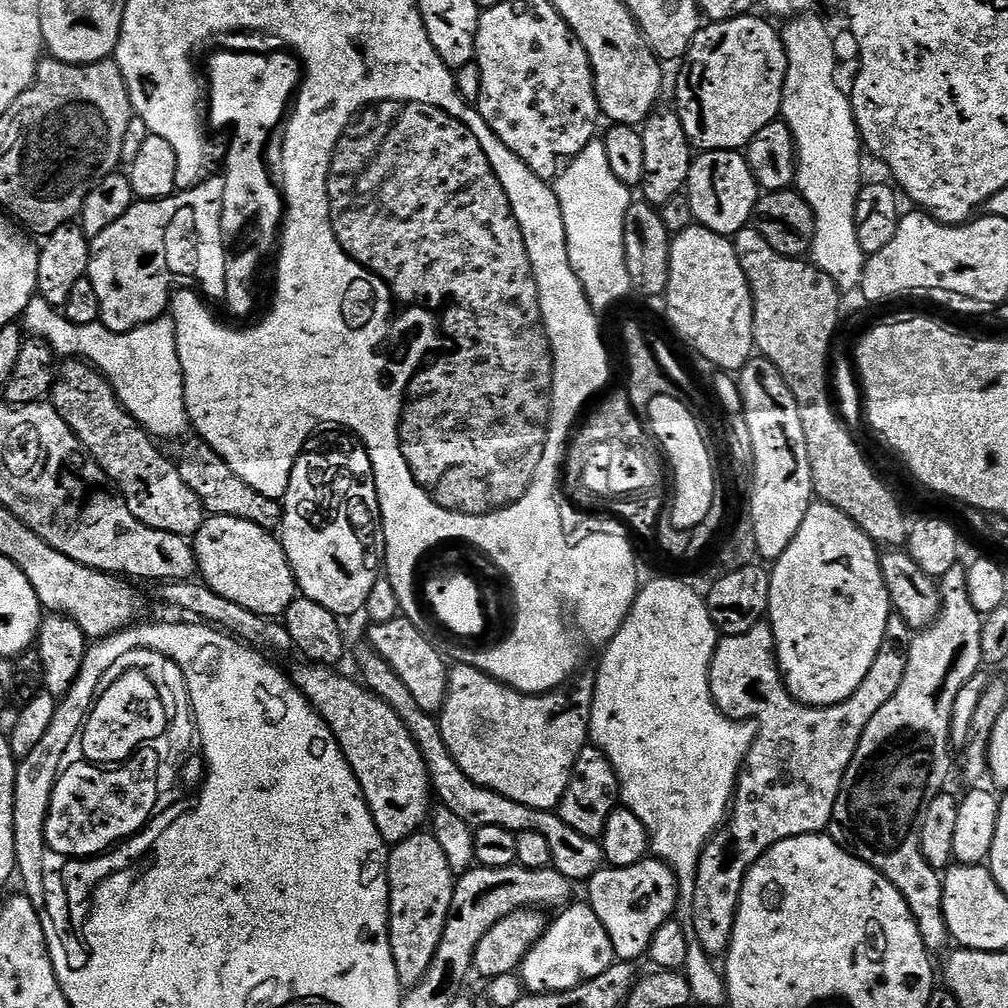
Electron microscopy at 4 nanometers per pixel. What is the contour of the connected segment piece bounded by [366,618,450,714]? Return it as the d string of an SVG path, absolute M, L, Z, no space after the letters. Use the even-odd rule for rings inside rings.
M397 618L381 624L373 623L366 633L367 643L372 643L369 645L380 656L386 658L390 666L394 666L394 672L398 674L398 678L402 678L402 682L406 682L406 686L418 701L418 706L422 706L422 710L436 714L446 702L450 668L449 665L444 665L446 660L440 649L428 639L418 624L407 618Z

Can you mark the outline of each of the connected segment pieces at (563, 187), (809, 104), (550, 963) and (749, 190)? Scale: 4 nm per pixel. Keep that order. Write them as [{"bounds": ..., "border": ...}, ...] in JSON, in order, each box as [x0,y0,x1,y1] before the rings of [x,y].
[{"bounds":[554,138,634,314],"border":[[[593,138],[580,153],[568,161],[554,181],[558,206],[562,206],[562,222],[566,226],[566,246],[570,266],[582,282],[582,290],[597,314],[604,314],[611,304],[632,292],[630,274],[626,270],[624,223],[626,210],[634,196],[629,185],[618,182],[610,161],[606,159],[603,139]]]},{"bounds":[780,14,865,293],"border":[[[800,14],[789,19],[782,28],[782,39],[788,69],[784,83],[784,97],[780,103],[780,116],[787,124],[796,143],[796,178],[795,191],[814,210],[816,229],[810,253],[811,263],[821,268],[836,283],[841,293],[856,292],[862,282],[865,255],[862,246],[858,246],[856,233],[856,199],[862,187],[860,180],[860,152],[862,141],[856,125],[856,116],[852,112],[852,102],[847,91],[840,89],[836,81],[836,44],[828,33],[828,28],[816,17],[816,14]]]},{"bounds":[518,903,616,993],"border":[[[587,903],[575,904],[565,907],[561,911],[565,912],[549,923],[544,936],[521,962],[518,975],[529,993],[565,992],[590,978],[598,978],[598,974],[602,974],[602,970],[609,968],[616,960],[610,934],[606,934],[606,926],[602,926],[598,914],[594,914]]]},{"bounds":[686,151,762,238],"border":[[[701,151],[692,161],[686,195],[699,227],[709,228],[714,230],[714,234],[732,238],[743,228],[749,227],[762,192],[750,170],[747,155],[739,151]]]}]

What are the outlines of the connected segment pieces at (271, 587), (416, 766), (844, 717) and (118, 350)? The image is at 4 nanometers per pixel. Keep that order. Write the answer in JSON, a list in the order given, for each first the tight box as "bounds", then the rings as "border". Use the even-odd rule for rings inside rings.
[{"bounds":[191,515,296,618],"border":[[[209,515],[196,532],[191,546],[196,551],[199,579],[210,590],[214,590],[214,594],[222,594],[222,598],[230,598],[230,602],[238,602],[238,606],[246,606],[246,610],[254,614],[273,618],[283,617],[284,611],[296,601],[296,576],[286,558],[286,550],[269,529],[246,522],[246,518]]]},{"bounds":[290,662,434,846],"border":[[[304,662],[301,668],[290,672],[290,679],[298,691],[312,703],[321,718],[328,724],[328,728],[334,734],[334,738],[340,743],[342,754],[346,762],[354,770],[354,774],[360,783],[362,794],[368,803],[368,809],[372,812],[374,822],[382,834],[385,844],[395,846],[401,844],[406,837],[421,831],[429,819],[434,808],[434,793],[430,774],[426,768],[426,762],[402,718],[394,714],[385,700],[378,698],[363,683],[350,677],[342,677],[331,667]]]},{"bounds":[691,615,914,958],"border":[[[893,615],[892,621],[888,623],[888,639],[884,641],[880,647],[878,658],[874,662],[874,666],[870,670],[870,674],[866,674],[866,678],[862,682],[862,686],[852,695],[849,700],[841,704],[835,704],[829,708],[812,708],[808,704],[801,704],[795,700],[790,694],[790,690],[784,685],[784,675],[780,672],[780,662],[776,659],[776,639],[772,633],[772,625],[767,622],[761,622],[754,630],[750,630],[746,634],[738,634],[737,636],[725,636],[717,643],[716,653],[712,655],[712,697],[718,706],[718,710],[723,716],[729,716],[732,720],[747,720],[754,722],[756,725],[756,741],[752,743],[752,749],[748,752],[748,757],[744,760],[744,766],[740,770],[740,778],[736,782],[736,794],[734,797],[734,807],[730,812],[730,823],[726,830],[721,830],[708,841],[704,848],[704,853],[700,855],[700,865],[696,871],[696,890],[691,897],[692,900],[692,924],[691,929],[694,931],[695,941],[699,947],[703,948],[709,956],[716,958],[718,954],[727,953],[728,944],[732,941],[732,931],[736,922],[736,911],[740,906],[740,895],[744,890],[744,880],[748,877],[751,868],[775,844],[782,842],[786,838],[794,838],[795,836],[811,836],[820,834],[831,825],[832,815],[834,814],[834,806],[840,797],[840,787],[844,784],[844,774],[852,764],[862,734],[866,730],[866,726],[870,726],[870,718],[874,718],[874,714],[878,714],[878,710],[882,710],[882,706],[886,706],[886,702],[890,702],[890,698],[894,698],[894,694],[898,694],[904,688],[904,679],[906,678],[906,666],[908,665],[908,649],[914,639],[913,629],[909,628],[907,622],[901,616]]]},{"bounds":[22,294,190,441],"border":[[[39,294],[33,295],[23,305],[22,312],[23,327],[33,337],[44,340],[57,357],[79,358],[101,372],[112,383],[122,406],[146,429],[149,436],[161,441],[172,440],[175,436],[183,437],[183,432],[189,431],[190,421],[184,401],[184,371],[176,345],[176,323],[171,315],[165,314],[159,320],[129,332],[111,332],[99,322],[90,326],[74,326],[63,311],[53,308]]]}]

